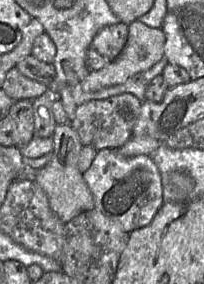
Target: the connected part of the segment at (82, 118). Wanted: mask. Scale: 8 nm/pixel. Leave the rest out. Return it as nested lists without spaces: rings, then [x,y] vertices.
[[[131,93],[91,100],[78,106],[74,118],[68,123],[78,133],[83,146],[92,146],[97,151],[104,148],[118,149],[132,136],[141,105],[142,101]]]

